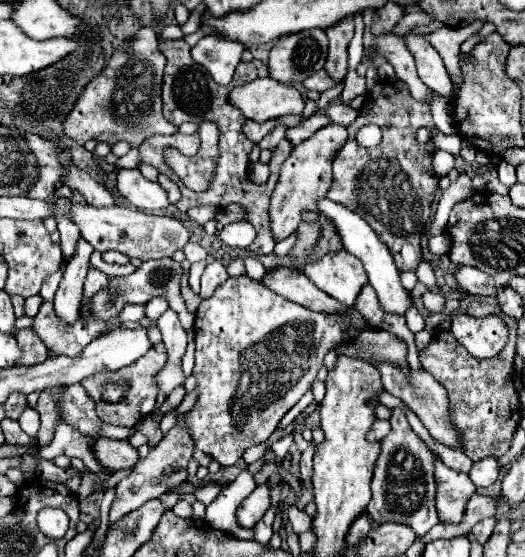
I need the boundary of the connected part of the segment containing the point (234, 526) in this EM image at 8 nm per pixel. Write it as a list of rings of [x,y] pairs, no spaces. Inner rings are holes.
[[[244,470],[238,474],[238,478],[224,486],[224,490],[218,494],[214,504],[206,506],[206,522],[212,528],[218,528],[220,532],[228,536],[244,534],[246,540],[254,539],[254,532],[248,528],[242,528],[236,520],[236,510],[240,508],[242,500],[248,498],[256,488],[254,478]]]

